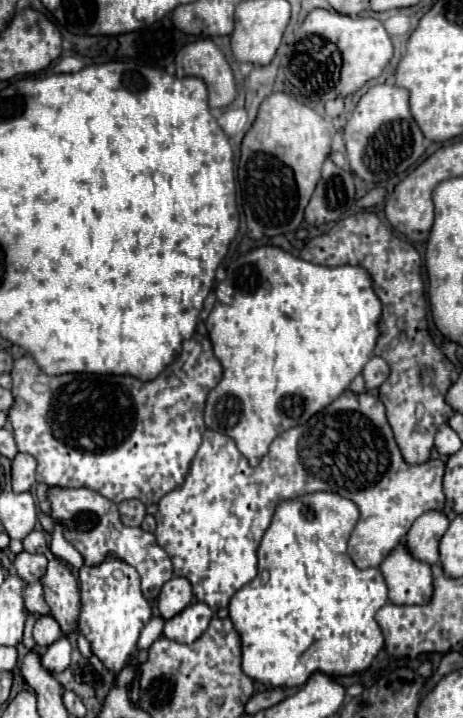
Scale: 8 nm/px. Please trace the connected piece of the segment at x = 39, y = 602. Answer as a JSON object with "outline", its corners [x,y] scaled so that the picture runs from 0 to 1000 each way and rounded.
{"outline":[[[65,811],[52,822],[52,841],[56,841],[56,850],[69,852],[69,855],[104,855],[108,847],[95,836],[95,827],[91,827],[91,813],[86,811]]]}

